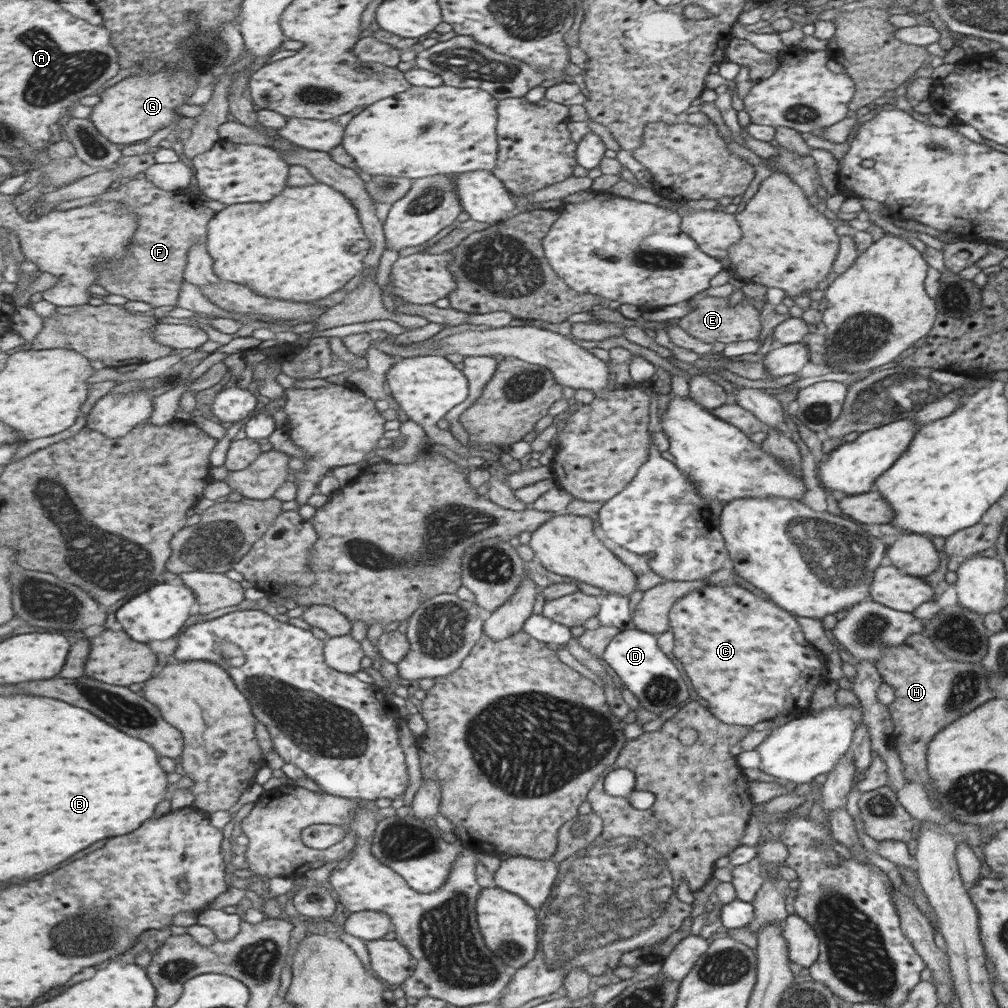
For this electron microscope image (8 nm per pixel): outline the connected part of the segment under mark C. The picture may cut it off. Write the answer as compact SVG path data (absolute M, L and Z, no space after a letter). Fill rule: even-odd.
M708 583L676 601L668 617L671 619L668 631L673 633L674 638L673 658L681 662L681 670L692 682L697 696L707 702L708 710L725 724L751 727L781 714L783 710L807 708L809 696L823 680L821 654L805 642L797 622L784 608L777 608L775 604L737 588L737 585ZM801 672L809 674L809 678L799 678Z

